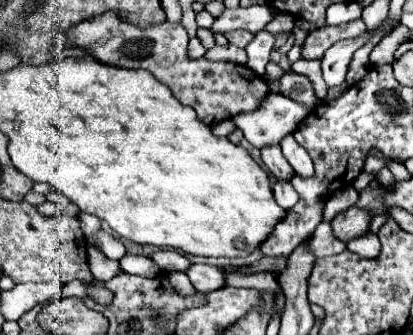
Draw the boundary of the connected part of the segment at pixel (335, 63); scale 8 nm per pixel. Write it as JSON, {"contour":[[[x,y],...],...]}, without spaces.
{"contour":[[[365,32],[363,36],[355,38],[355,40],[341,40],[335,42],[325,56],[321,58],[321,68],[323,68],[323,78],[329,86],[337,86],[345,82],[345,74],[347,74],[347,66],[353,58],[353,52],[357,48],[361,48],[375,32]]]}

